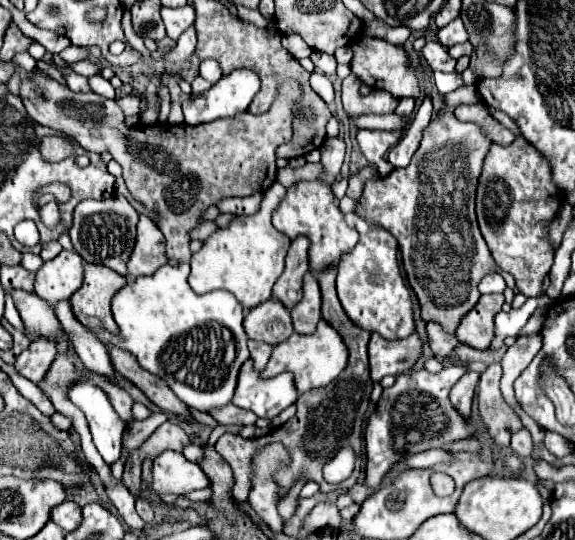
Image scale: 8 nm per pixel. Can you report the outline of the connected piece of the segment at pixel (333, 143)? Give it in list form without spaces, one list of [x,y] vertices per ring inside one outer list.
[[[326,137],[322,147],[324,147],[322,165],[326,167],[326,175],[322,175],[320,179],[326,183],[332,183],[340,173],[340,167],[344,161],[344,141],[340,137]]]

